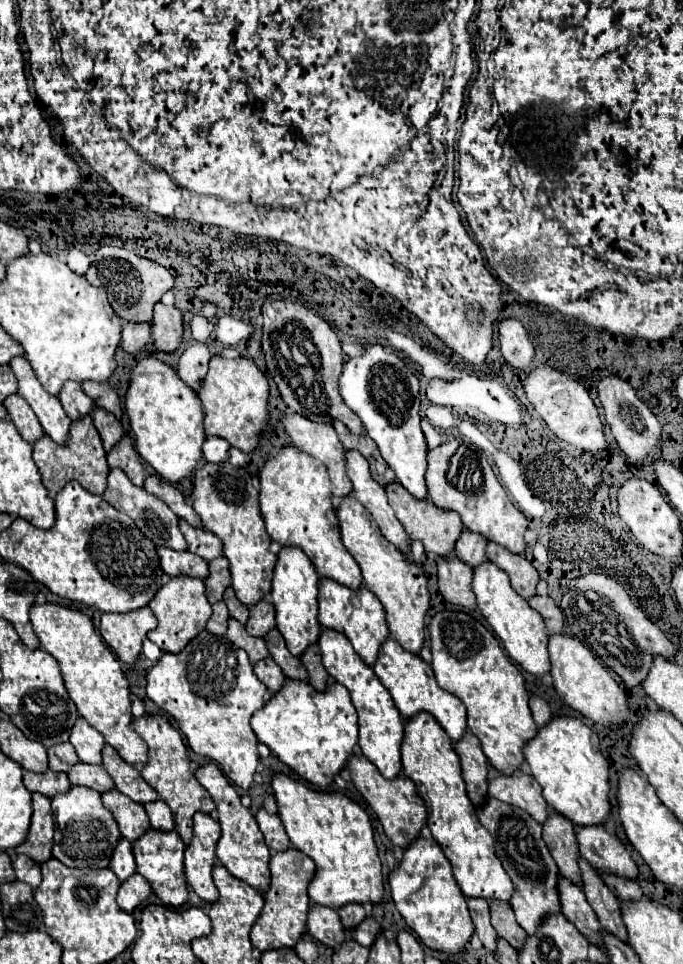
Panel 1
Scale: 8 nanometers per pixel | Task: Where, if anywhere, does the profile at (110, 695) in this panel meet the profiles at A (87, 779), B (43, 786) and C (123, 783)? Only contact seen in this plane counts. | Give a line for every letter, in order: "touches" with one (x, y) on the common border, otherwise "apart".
A: apart
B: apart
C: touches (121, 756)

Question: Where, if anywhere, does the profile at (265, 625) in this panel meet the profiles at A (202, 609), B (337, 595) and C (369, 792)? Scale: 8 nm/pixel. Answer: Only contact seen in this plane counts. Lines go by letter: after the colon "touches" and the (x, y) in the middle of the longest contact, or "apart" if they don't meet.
A: apart
B: apart
C: apart

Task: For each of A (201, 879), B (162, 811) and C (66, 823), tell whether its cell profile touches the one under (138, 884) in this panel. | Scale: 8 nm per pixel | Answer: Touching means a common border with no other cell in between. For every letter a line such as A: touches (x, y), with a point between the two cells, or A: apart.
A: apart
B: apart
C: apart

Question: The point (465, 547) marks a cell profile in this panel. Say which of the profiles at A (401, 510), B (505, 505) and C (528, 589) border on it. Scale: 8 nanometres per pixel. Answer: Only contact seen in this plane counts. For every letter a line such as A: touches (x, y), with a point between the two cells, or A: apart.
A: touches (457, 538)
B: touches (476, 532)
C: touches (485, 550)

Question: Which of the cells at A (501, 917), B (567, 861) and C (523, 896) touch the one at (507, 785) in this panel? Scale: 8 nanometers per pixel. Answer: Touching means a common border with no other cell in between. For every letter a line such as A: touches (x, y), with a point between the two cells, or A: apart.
A: apart
B: touches (546, 815)
C: touches (516, 806)

